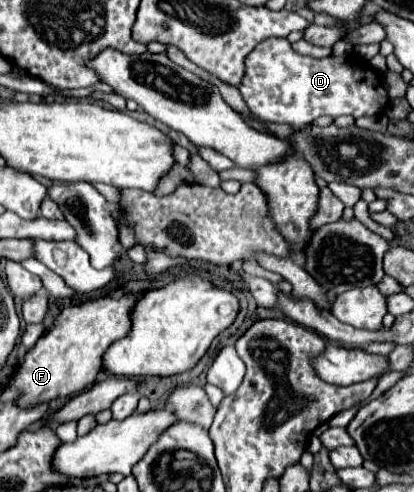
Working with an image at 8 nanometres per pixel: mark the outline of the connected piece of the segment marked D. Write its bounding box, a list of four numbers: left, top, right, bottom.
[239,38,389,128]

